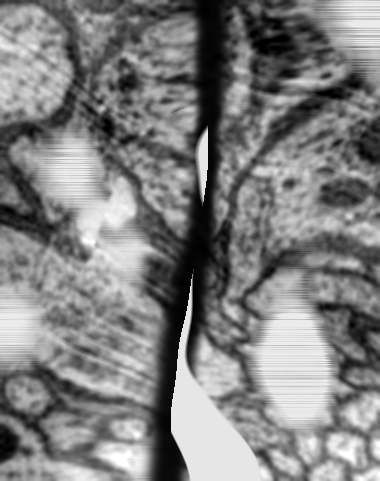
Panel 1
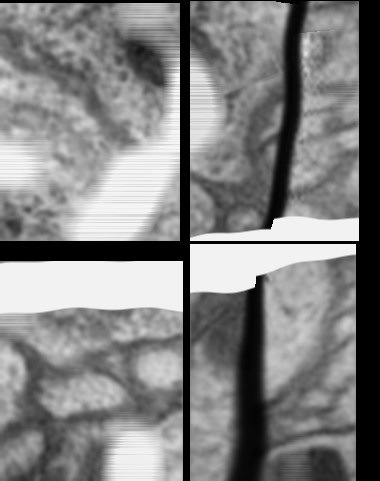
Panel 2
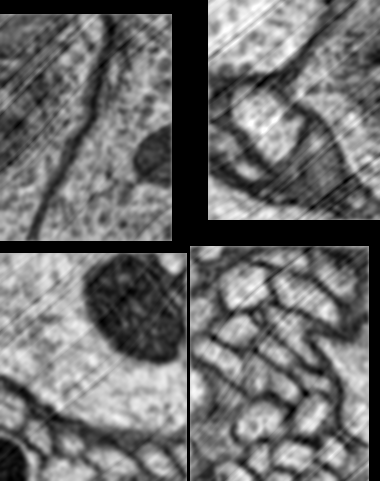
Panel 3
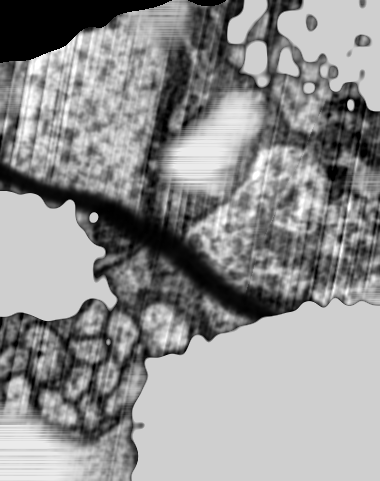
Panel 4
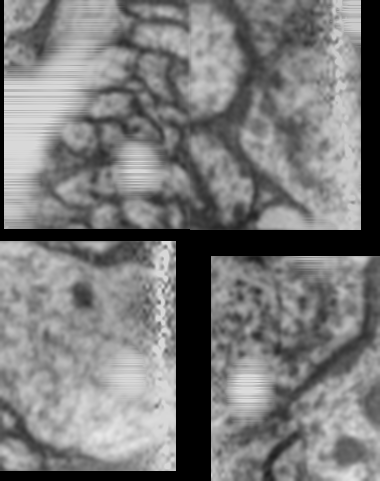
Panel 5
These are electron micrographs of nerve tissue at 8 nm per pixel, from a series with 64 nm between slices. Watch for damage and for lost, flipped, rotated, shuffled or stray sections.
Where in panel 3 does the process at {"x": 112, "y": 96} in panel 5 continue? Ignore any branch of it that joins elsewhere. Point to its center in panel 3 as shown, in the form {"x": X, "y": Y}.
{"x": 234, "y": 330}

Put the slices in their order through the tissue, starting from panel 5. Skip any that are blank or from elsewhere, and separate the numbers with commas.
5, 1, 2, 4, 3

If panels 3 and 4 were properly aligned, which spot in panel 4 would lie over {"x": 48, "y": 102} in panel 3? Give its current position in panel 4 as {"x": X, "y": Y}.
{"x": 350, "y": 262}

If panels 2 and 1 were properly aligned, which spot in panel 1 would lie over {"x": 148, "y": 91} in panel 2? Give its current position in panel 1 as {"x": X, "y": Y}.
{"x": 352, "y": 130}

